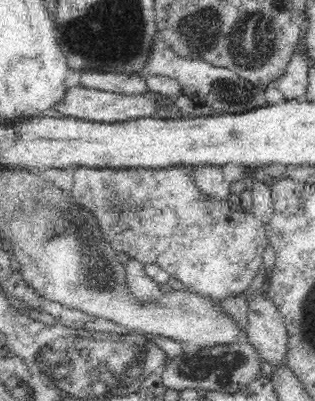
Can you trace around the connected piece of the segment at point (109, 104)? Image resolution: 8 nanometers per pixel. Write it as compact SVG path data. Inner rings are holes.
M72 87L66 91L64 101L53 107L64 118L81 119L94 123L124 123L134 119L148 119L160 109L158 97L161 94L144 93L144 95L121 95L108 91L92 90L84 87Z

